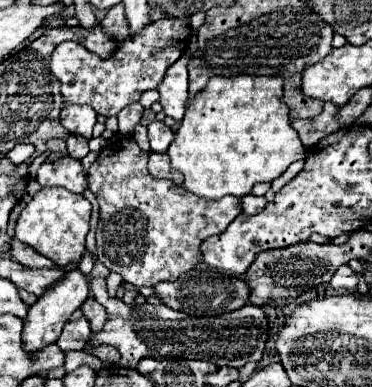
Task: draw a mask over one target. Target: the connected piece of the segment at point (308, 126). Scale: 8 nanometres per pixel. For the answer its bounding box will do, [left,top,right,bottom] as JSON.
[291,102,339,147]

